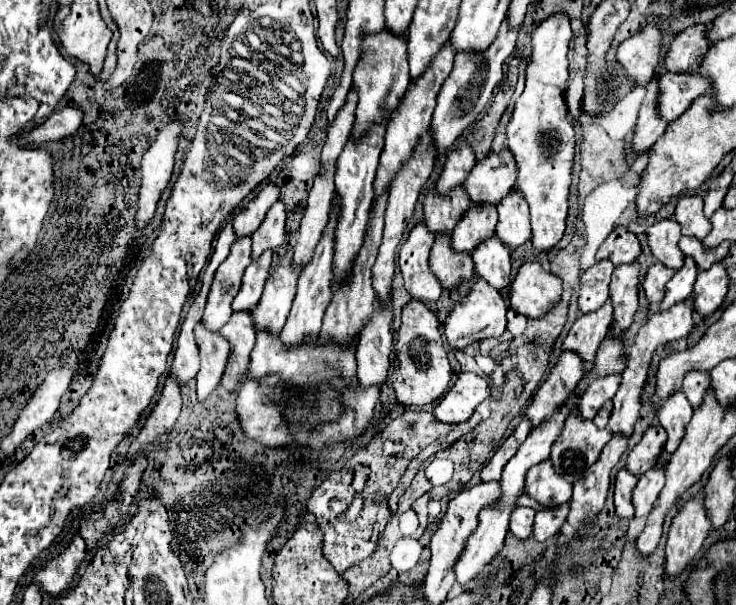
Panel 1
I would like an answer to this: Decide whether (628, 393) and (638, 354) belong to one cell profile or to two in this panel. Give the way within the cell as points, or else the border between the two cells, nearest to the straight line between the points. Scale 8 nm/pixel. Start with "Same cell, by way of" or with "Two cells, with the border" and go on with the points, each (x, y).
Same cell, by way of (640, 376)

